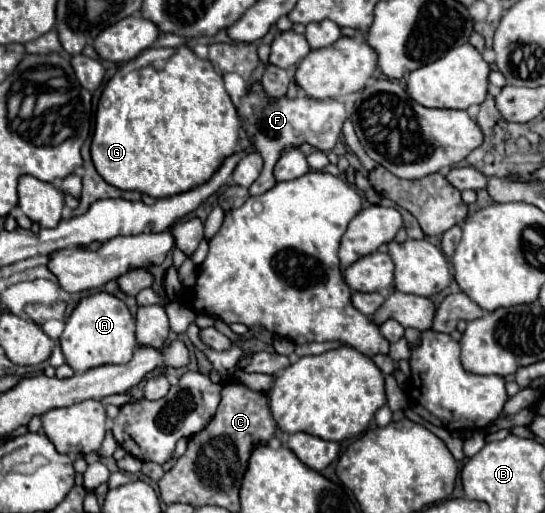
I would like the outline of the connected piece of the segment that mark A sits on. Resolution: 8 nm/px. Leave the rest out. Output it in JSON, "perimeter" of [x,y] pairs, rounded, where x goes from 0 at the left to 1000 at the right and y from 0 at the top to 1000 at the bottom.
{"perimeter":[[[196,569],[160,577],[127,616],[123,635],[108,659],[108,674],[119,690],[123,710],[145,729],[189,710],[229,710],[244,698],[251,674],[248,620],[229,589]]]}

